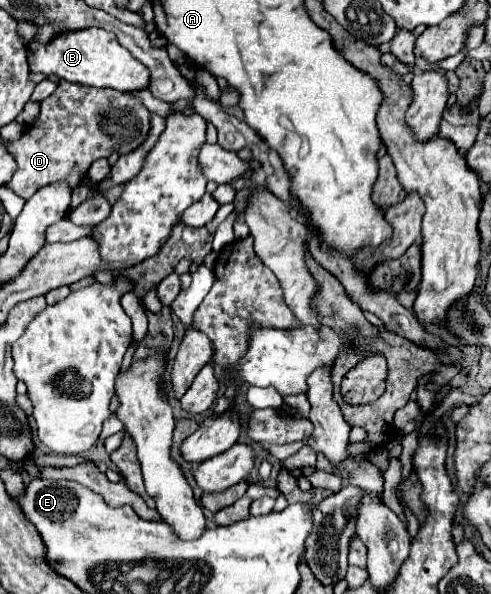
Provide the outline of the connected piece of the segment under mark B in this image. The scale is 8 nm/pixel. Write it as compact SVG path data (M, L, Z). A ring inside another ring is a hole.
M87 28L87 32L67 32L67 36L57 36L51 40L51 44L29 44L27 48L27 60L29 60L29 72L39 72L45 76L57 76L61 80L73 82L73 84L83 84L83 86L93 86L93 88L113 88L119 92L131 92L149 86L149 70L127 52L117 40L115 34L101 30L101 28Z

